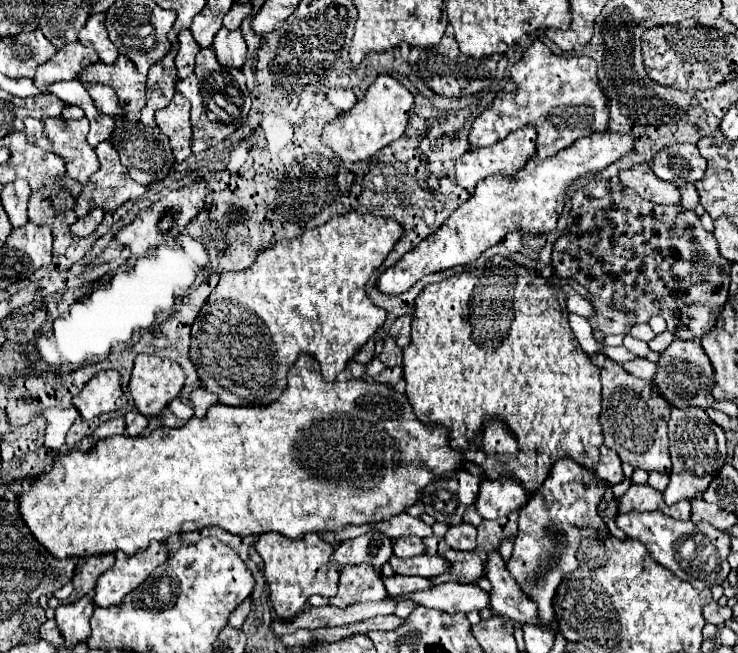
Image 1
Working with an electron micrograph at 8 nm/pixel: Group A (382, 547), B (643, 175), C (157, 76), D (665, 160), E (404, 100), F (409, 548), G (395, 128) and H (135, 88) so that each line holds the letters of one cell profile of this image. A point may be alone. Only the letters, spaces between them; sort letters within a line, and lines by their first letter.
A
B
C
D
E G
F
H

